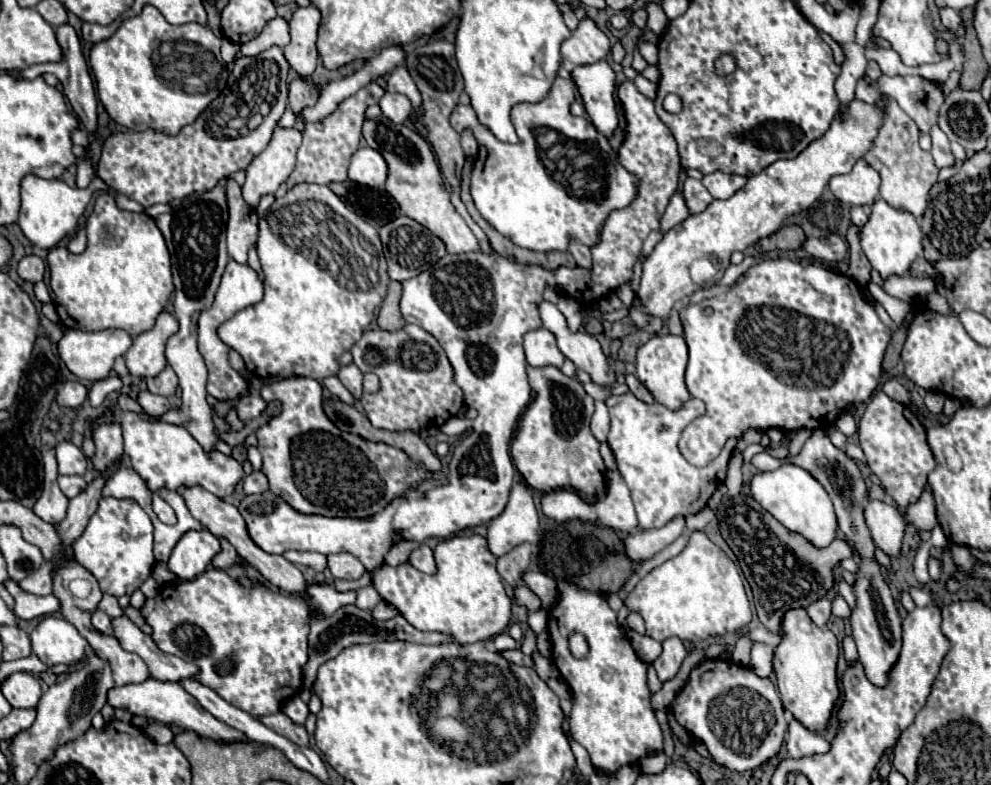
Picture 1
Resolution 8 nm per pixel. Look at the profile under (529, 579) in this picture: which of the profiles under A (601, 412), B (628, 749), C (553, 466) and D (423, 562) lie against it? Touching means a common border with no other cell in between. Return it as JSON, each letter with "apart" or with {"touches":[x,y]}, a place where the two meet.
{"A":"apart","B":{"touches":[557,598]},"C":"apart","D":"apart"}

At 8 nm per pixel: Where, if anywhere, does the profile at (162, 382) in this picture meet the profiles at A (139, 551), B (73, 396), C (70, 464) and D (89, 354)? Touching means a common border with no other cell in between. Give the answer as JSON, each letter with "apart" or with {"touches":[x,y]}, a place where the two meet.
{"A":"apart","B":"apart","C":"apart","D":"apart"}

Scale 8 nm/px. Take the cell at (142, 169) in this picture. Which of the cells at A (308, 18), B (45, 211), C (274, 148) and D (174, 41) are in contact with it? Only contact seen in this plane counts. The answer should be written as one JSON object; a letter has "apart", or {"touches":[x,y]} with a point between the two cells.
{"A":{"touches":[286,58]},"B":{"touches":[106,183]},"C":{"touches":[263,150]},"D":{"touches":[182,127]}}

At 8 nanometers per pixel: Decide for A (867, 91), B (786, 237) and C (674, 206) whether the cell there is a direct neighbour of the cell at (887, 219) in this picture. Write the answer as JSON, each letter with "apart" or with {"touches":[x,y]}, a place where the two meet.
{"A":{"touches":[898,207]},"B":"apart","C":"apart"}

